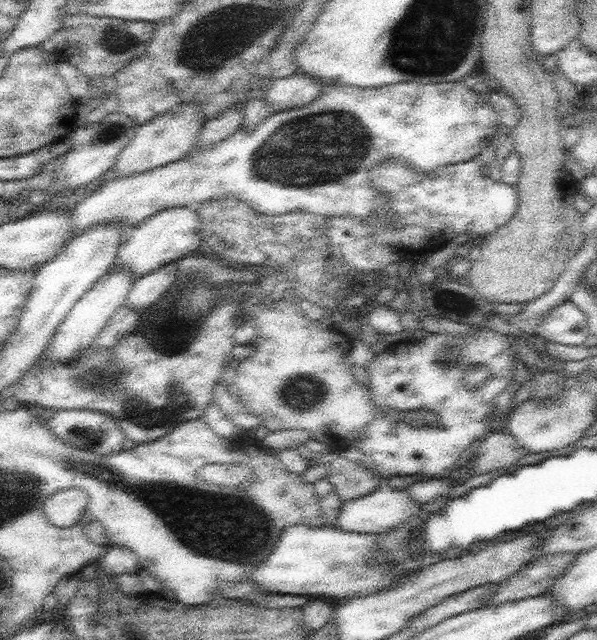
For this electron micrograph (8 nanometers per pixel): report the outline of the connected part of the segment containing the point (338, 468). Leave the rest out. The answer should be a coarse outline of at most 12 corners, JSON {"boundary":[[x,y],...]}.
{"boundary":[[346,456],[327,478],[344,502],[372,493],[380,473]]}

